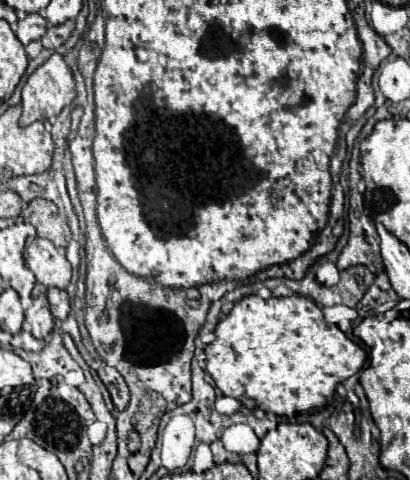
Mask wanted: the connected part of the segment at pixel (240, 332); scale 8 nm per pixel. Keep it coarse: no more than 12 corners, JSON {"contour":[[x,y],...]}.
{"contour":[[303,296],[235,302],[205,370],[249,410],[331,404],[367,358]]}

